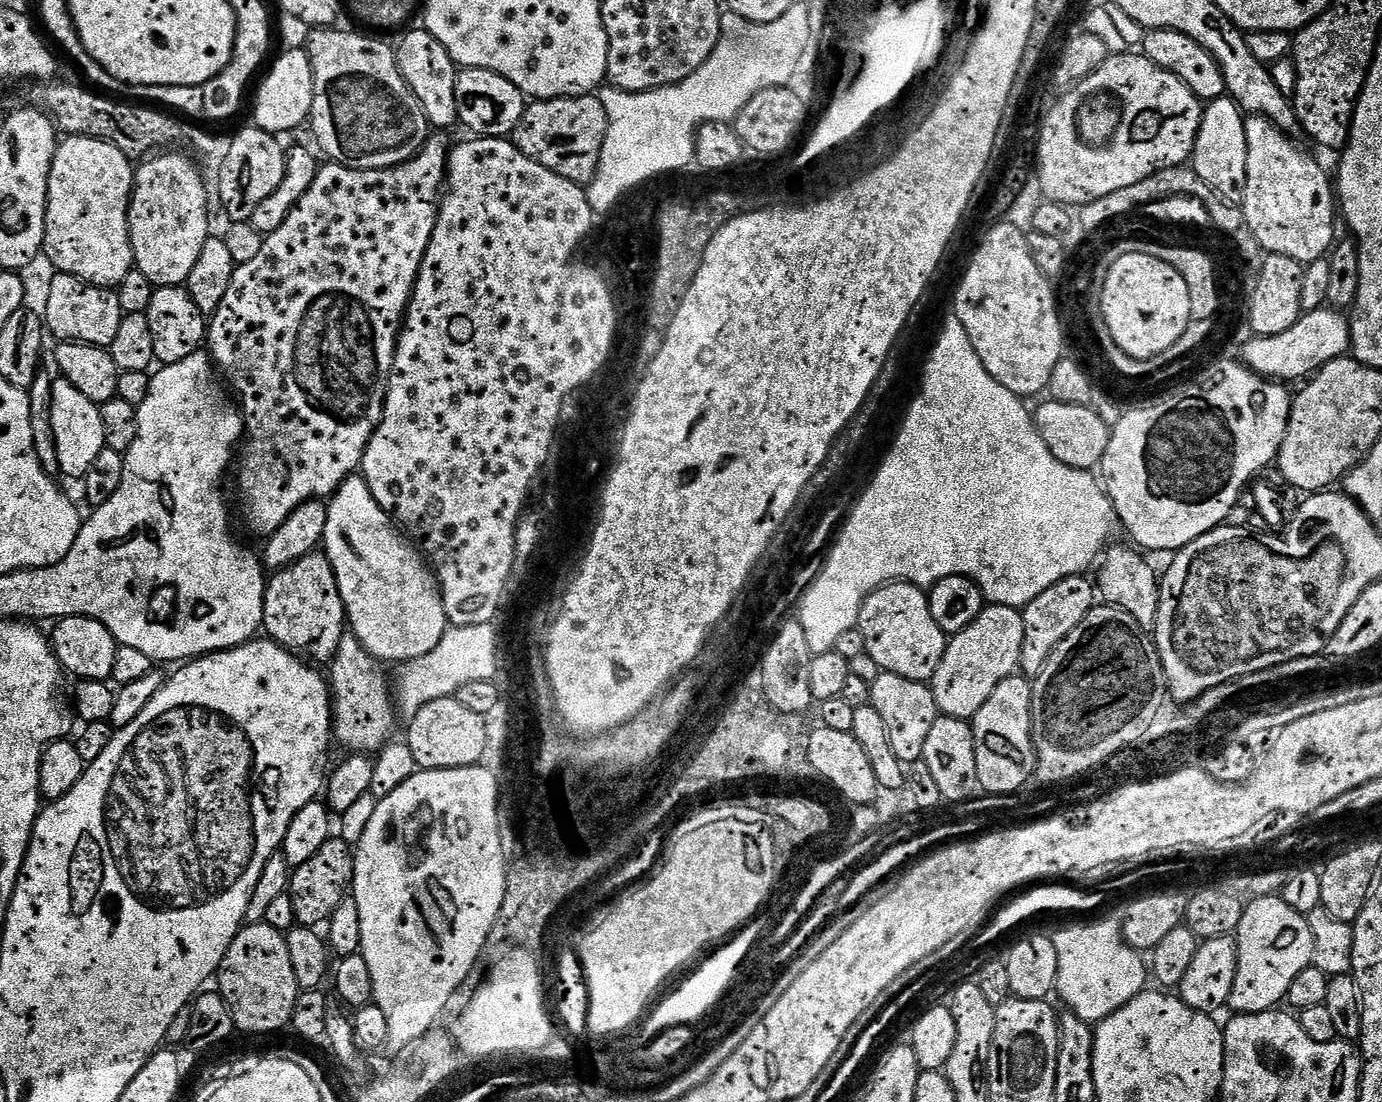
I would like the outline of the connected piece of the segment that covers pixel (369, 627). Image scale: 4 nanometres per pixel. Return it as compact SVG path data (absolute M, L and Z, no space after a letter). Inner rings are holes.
M363 475L346 477L327 505L322 551L330 566L334 566L350 630L369 654L381 662L403 662L430 654L442 642L450 625L440 582L425 557L378 506Z

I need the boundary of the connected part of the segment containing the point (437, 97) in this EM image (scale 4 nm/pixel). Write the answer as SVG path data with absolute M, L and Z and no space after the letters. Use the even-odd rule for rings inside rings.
M419 27L406 33L400 44L395 45L398 70L402 70L402 78L410 90L414 90L429 125L436 130L448 130L444 128L457 127L458 124L458 102L454 98L458 65L446 46L442 46L442 42L438 42L438 38L434 38L427 27Z

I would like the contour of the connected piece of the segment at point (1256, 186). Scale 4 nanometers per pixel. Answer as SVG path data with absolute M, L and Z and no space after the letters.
M1249 115L1244 125L1248 146L1248 181L1242 207L1254 238L1265 253L1286 254L1286 258L1294 258L1305 266L1313 264L1315 260L1325 259L1333 251L1337 239L1338 200L1334 195L1333 181L1331 184L1323 166L1310 153L1303 152L1292 141L1293 137L1281 130L1273 120Z

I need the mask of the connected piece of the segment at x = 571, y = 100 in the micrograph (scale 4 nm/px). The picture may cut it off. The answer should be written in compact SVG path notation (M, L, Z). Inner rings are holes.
M599 95L567 96L557 100L537 100L529 103L522 114L522 122L511 134L511 141L534 162L554 170L570 182L587 186L595 178L603 142L607 134L607 114Z

